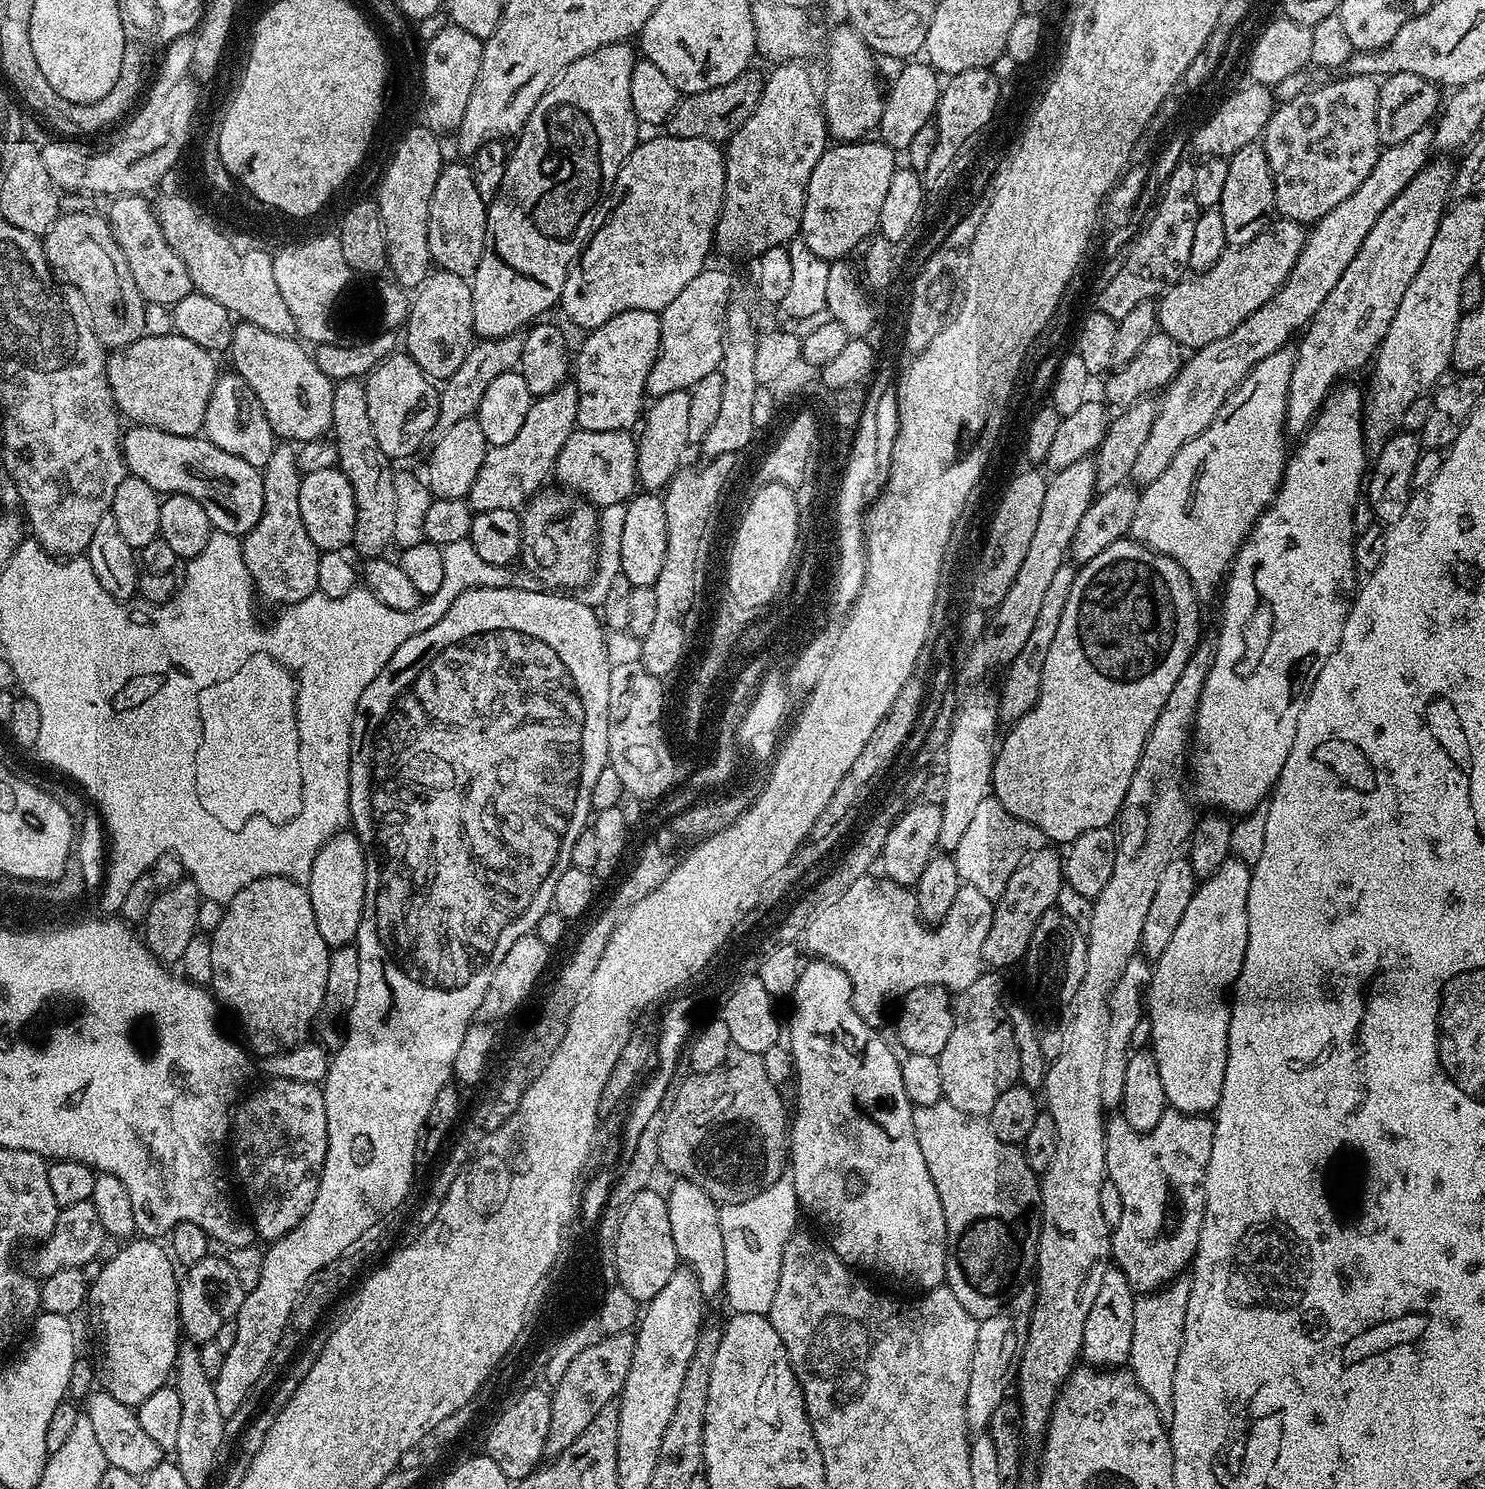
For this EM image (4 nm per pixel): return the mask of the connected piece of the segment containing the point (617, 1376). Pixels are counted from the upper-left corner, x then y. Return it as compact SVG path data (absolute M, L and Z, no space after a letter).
M632 1332L622 1334L601 1335L594 1346L586 1346L570 1366L566 1366L566 1374L551 1389L550 1395L550 1430L546 1430L544 1456L551 1458L562 1454L566 1446L590 1426L590 1421L602 1410L602 1406L613 1403L624 1388L626 1378L630 1374L630 1362L634 1358L636 1338Z

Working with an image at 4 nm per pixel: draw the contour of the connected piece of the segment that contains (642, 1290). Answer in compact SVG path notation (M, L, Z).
M649 1186L634 1194L630 1202L620 1213L620 1225L616 1235L616 1271L615 1283L626 1294L641 1302L647 1302L666 1286L670 1274L681 1263L678 1250L675 1248L670 1228L670 1213L663 1195L655 1192L655 1187Z

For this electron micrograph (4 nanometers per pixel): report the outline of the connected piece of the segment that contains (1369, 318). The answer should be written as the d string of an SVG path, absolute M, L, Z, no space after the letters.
M1429 159L1422 171L1414 178L1410 178L1407 186L1398 194L1398 198L1394 198L1394 202L1390 202L1390 206L1386 206L1386 210L1378 214L1378 222L1370 226L1370 234L1366 234L1358 254L1354 254L1350 266L1342 270L1342 278L1338 278L1334 290L1326 294L1326 302L1318 306L1312 321L1303 329L1299 337L1300 348L1295 349L1294 370L1290 374L1288 417L1284 419L1284 427L1289 433L1303 433L1316 417L1328 393L1337 387L1338 382L1351 377L1348 375L1358 371L1367 360L1369 363L1384 340L1390 322L1402 302L1402 294L1406 294L1414 274L1418 274L1422 258L1426 258L1426 250L1430 250L1430 242L1434 242L1434 234L1438 234L1440 219L1444 217L1450 204L1448 195L1451 197L1454 192L1457 165L1448 161L1451 159L1440 159L1444 160Z

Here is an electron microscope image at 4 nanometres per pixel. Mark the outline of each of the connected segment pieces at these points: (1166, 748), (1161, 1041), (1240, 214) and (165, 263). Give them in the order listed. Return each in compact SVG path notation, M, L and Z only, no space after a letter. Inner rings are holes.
M1205 646L1197 647L1196 651L1192 653L1192 657L1189 658L1188 665L1182 670L1178 682L1174 682L1174 690L1170 690L1170 698L1166 698L1166 706L1162 710L1162 714L1158 714L1158 722L1154 722L1154 726L1148 735L1148 740L1144 744L1144 749L1140 755L1140 761L1134 770L1134 778L1130 782L1130 790L1126 790L1126 798L1124 799L1123 806L1120 808L1118 817L1118 825L1120 824L1120 828L1118 827L1118 847L1116 849L1116 861L1113 866L1113 874L1110 876L1110 880L1106 882L1105 888L1092 900L1092 917L1090 918L1090 926L1086 929L1086 939L1088 941L1086 974L1082 974L1082 982L1074 994L1072 1017L1068 1023L1068 1033L1066 1034L1066 1038L1062 1038L1062 1054L1058 1054L1058 1058L1054 1058L1050 1061L1048 1073L1044 1079L1042 1100L1043 1103L1044 1100L1048 1103L1045 1104L1046 1111L1054 1118L1054 1126L1058 1126L1058 1150L1054 1150L1054 1162L1050 1162L1047 1172L1043 1173L1042 1176L1042 1187L1040 1190L1040 1207L1042 1209L1040 1218L1040 1248L1036 1251L1036 1267L1034 1269L1036 1305L1034 1306L1032 1317L1030 1318L1028 1340L1024 1343L1024 1350L1020 1353L1018 1361L1018 1388L1020 1384L1018 1403L1020 1406L1022 1432L1025 1437L1037 1436L1037 1438L1040 1438L1047 1433L1048 1423L1052 1417L1052 1407L1056 1405L1056 1399L1060 1393L1060 1388L1068 1381L1068 1375L1072 1373L1073 1368L1077 1367L1078 1361L1081 1359L1082 1349L1084 1347L1086 1314L1090 1314L1090 1306L1094 1306L1094 1297L1097 1296L1098 1289L1102 1286L1102 1274L1106 1274L1106 1270L1109 1267L1103 1260L1105 1259L1107 1261L1112 1251L1110 1226L1106 1222L1106 1218L1102 1218L1102 1210L1098 1206L1098 1190L1102 1190L1102 1182L1106 1179L1106 1173L1104 1171L1104 1129L1106 1127L1106 1118L1100 1114L1100 1112L1102 1113L1102 1090L1100 1085L1102 1083L1102 1061L1106 1050L1106 1029L1110 1023L1110 1006L1108 1003L1110 1002L1110 990L1114 990L1114 982L1118 982L1118 978L1122 978L1122 970L1126 970L1126 962L1130 962L1130 958L1137 955L1140 939L1142 938L1142 925L1146 922L1146 913L1150 910L1150 902L1154 899L1154 889L1158 886L1158 874L1162 874L1162 870L1166 870L1168 863L1179 853L1176 851L1179 850L1180 843L1182 843L1183 840L1185 843L1192 835L1192 825L1194 823L1194 815L1192 816L1193 801L1190 799L1190 796L1190 801L1188 801L1188 796L1184 793L1184 776L1186 780L1186 765L1190 760L1190 741L1192 738L1194 721L1196 719L1196 707L1200 704L1202 686L1206 682L1208 668L1212 664L1213 649L1211 647L1204 647Z
M1230 858L1208 880L1197 887L1194 898L1190 898L1190 906L1186 906L1186 914L1182 914L1182 922L1178 922L1178 930L1174 930L1174 938L1170 938L1170 946L1162 950L1162 954L1154 961L1152 981L1146 993L1146 1024L1152 1027L1152 1044L1150 1051L1156 1055L1158 1074L1162 1078L1162 1090L1166 1090L1169 1109L1185 1112L1187 1116L1202 1116L1215 1113L1222 1082L1226 1078L1226 1054L1228 1053L1228 1027L1230 1026L1230 989L1235 985L1238 974L1242 970L1242 962L1246 958L1246 942L1248 941L1248 891L1252 870L1242 860Z
M1263 143L1242 146L1242 150L1227 157L1227 161L1226 187L1222 189L1222 198L1218 207L1229 245L1239 246L1253 240L1263 228L1273 223L1277 215L1276 195L1270 162L1264 153Z
M143 195L115 197L109 203L112 205L106 211L106 219L112 228L114 242L126 258L126 266L130 266L130 274L134 278L134 286L138 286L140 296L149 304L171 306L182 302L182 298L186 298L186 294L194 289L182 258L170 250L170 242L166 242L162 235L153 205L144 200L147 199Z

